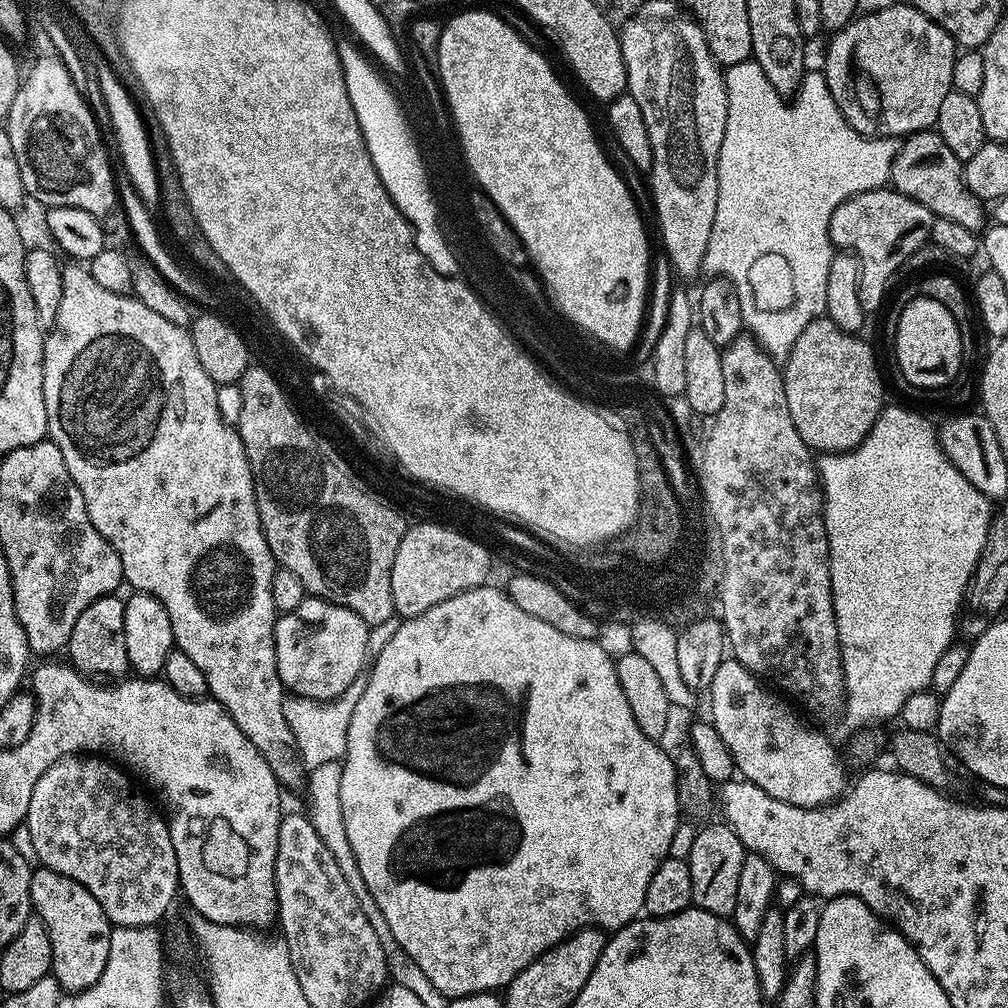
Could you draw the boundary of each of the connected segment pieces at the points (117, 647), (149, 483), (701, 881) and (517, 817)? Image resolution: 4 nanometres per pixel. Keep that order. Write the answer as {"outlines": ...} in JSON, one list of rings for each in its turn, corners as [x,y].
{"outlines":[[[[113,594],[90,602],[90,606],[82,610],[78,622],[74,622],[74,630],[70,630],[67,663],[93,682],[119,682],[130,672],[124,638],[124,600],[118,597]]],[[[65,263],[61,267],[60,273],[62,274],[62,302],[58,302],[56,320],[52,324],[50,331],[44,337],[44,377],[42,378],[42,390],[44,391],[44,401],[46,402],[48,436],[58,446],[58,450],[62,450],[62,458],[66,462],[66,470],[70,470],[70,478],[74,478],[78,490],[82,490],[82,502],[86,502],[86,514],[90,514],[90,522],[94,522],[94,530],[98,530],[98,534],[102,534],[102,538],[106,538],[106,542],[110,542],[112,549],[122,558],[122,570],[124,571],[127,587],[130,586],[129,589],[138,592],[148,592],[154,598],[158,598],[158,602],[162,602],[166,614],[170,614],[170,626],[172,627],[172,639],[175,647],[184,654],[190,654],[190,659],[198,665],[198,670],[202,670],[202,674],[208,683],[208,692],[210,693],[211,699],[218,701],[228,711],[230,718],[234,718],[234,726],[238,726],[238,730],[242,730],[242,734],[246,734],[246,738],[250,738],[250,742],[254,742],[254,750],[258,750],[262,754],[262,758],[266,758],[266,766],[270,766],[270,770],[274,774],[276,781],[279,782],[281,789],[303,789],[306,784],[306,769],[300,757],[300,752],[296,749],[294,734],[290,734],[290,726],[286,723],[286,718],[282,714],[282,702],[286,695],[286,689],[284,683],[280,680],[278,662],[276,661],[276,618],[278,613],[274,606],[274,597],[270,594],[270,582],[274,582],[274,574],[278,565],[276,559],[272,556],[270,546],[266,542],[266,534],[260,525],[260,515],[258,514],[258,506],[256,505],[256,491],[254,490],[252,467],[248,461],[248,451],[244,449],[244,443],[242,442],[239,431],[233,425],[227,424],[218,410],[218,394],[216,393],[218,385],[210,378],[210,374],[206,374],[206,370],[202,370],[202,362],[198,362],[198,353],[194,350],[192,334],[188,328],[183,328],[174,322],[170,322],[167,318],[162,318],[162,314],[157,314],[155,310],[149,310],[147,306],[142,306],[142,302],[131,294],[123,296],[122,294],[114,294],[114,290],[104,289],[99,282],[94,282],[94,278],[88,273],[87,267],[83,263]]],[[[723,822],[705,823],[697,831],[694,846],[690,846],[687,858],[694,886],[693,905],[721,918],[731,917],[734,901],[738,899],[738,877],[745,855],[744,843],[740,841],[738,834],[734,834],[730,825]]],[[[485,586],[485,587],[483,587],[483,588],[471,588],[471,589],[470,589],[470,590],[466,590],[466,591],[465,591],[465,592],[459,592],[459,594],[458,594],[458,595],[457,595],[457,596],[455,596],[455,597],[454,597],[454,598],[446,598],[446,602],[438,602],[438,606],[430,606],[430,610],[426,610],[426,611],[425,611],[425,612],[423,612],[423,613],[422,613],[422,614],[418,614],[418,615],[417,615],[417,616],[410,616],[410,617],[407,617],[407,619],[405,619],[405,620],[404,620],[404,621],[403,621],[403,622],[400,622],[400,625],[398,625],[398,626],[397,626],[397,628],[396,628],[396,633],[394,633],[394,634],[393,634],[393,636],[392,636],[392,637],[390,637],[390,638],[389,638],[389,640],[388,640],[388,641],[386,641],[386,642],[385,642],[385,644],[384,644],[384,645],[382,645],[382,646],[381,646],[381,648],[380,648],[380,653],[378,653],[378,654],[377,654],[377,656],[376,656],[376,653],[375,653],[375,656],[374,656],[374,659],[373,659],[373,660],[372,660],[372,661],[371,661],[371,664],[370,664],[370,682],[366,682],[366,691],[365,691],[365,692],[363,692],[363,694],[362,694],[362,698],[361,698],[361,699],[360,699],[360,700],[359,700],[359,702],[358,702],[358,707],[356,707],[356,709],[354,709],[354,718],[350,718],[350,734],[349,734],[349,735],[348,735],[348,737],[347,737],[347,738],[346,738],[346,750],[345,750],[345,751],[344,751],[344,759],[343,759],[343,761],[342,761],[342,763],[343,763],[343,765],[344,765],[344,769],[343,769],[343,770],[342,770],[342,818],[343,818],[343,819],[344,819],[344,821],[345,821],[345,822],[346,822],[346,838],[350,838],[350,846],[354,846],[354,858],[358,858],[358,870],[362,870],[362,878],[366,878],[366,886],[367,886],[367,887],[368,887],[368,889],[369,889],[369,890],[370,890],[370,894],[371,894],[371,895],[372,895],[372,897],[373,897],[373,898],[374,898],[374,902],[378,902],[378,910],[382,910],[382,914],[383,914],[383,915],[384,915],[384,916],[385,916],[385,917],[386,917],[386,923],[388,923],[388,924],[389,924],[389,925],[390,925],[390,934],[394,934],[394,938],[395,938],[395,939],[396,939],[396,940],[397,940],[397,942],[398,942],[398,943],[400,943],[400,945],[401,945],[401,946],[402,946],[402,950],[403,950],[403,951],[404,951],[404,952],[405,952],[405,953],[406,953],[406,955],[408,955],[408,956],[409,956],[409,957],[410,957],[410,959],[411,959],[411,960],[413,960],[413,961],[414,961],[414,962],[418,962],[418,966],[419,966],[419,968],[420,968],[420,969],[422,969],[422,974],[426,974],[426,978],[430,978],[430,982],[434,982],[434,986],[438,986],[438,990],[439,990],[439,991],[440,991],[440,993],[441,993],[441,994],[443,994],[443,995],[444,995],[444,996],[446,996],[446,997],[449,997],[449,998],[455,998],[455,997],[457,997],[457,996],[469,996],[469,995],[470,995],[470,994],[478,994],[478,993],[479,993],[479,992],[496,992],[496,991],[497,991],[497,990],[503,990],[503,989],[505,989],[505,988],[507,988],[507,987],[508,987],[508,983],[509,983],[509,982],[510,982],[510,981],[511,981],[511,980],[512,980],[512,979],[514,979],[514,977],[515,977],[515,976],[516,976],[516,975],[517,975],[517,974],[519,974],[519,972],[521,972],[521,971],[522,971],[522,970],[526,970],[526,966],[530,966],[530,962],[534,962],[534,961],[535,961],[535,960],[536,960],[536,959],[537,959],[537,958],[538,958],[538,957],[539,957],[539,956],[541,956],[541,954],[543,954],[543,953],[544,953],[544,952],[545,952],[545,951],[546,951],[546,950],[550,950],[550,949],[551,949],[551,948],[552,948],[552,947],[554,947],[554,946],[555,946],[555,944],[557,944],[557,943],[558,943],[558,942],[562,942],[562,941],[563,941],[563,940],[565,940],[565,939],[566,939],[566,937],[567,937],[567,936],[568,936],[568,935],[569,935],[569,934],[570,934],[570,933],[571,933],[571,932],[577,932],[577,930],[578,930],[578,929],[579,929],[579,928],[603,928],[603,929],[605,929],[605,930],[615,930],[615,929],[617,929],[617,928],[625,928],[625,927],[626,927],[626,926],[627,926],[627,925],[628,925],[628,924],[631,924],[631,923],[632,923],[632,921],[633,921],[633,920],[635,920],[635,919],[637,919],[637,917],[639,917],[639,916],[640,916],[640,915],[641,915],[641,913],[643,913],[643,912],[644,912],[644,899],[645,899],[645,898],[646,898],[646,886],[650,886],[650,878],[654,878],[654,870],[658,870],[658,866],[659,866],[659,865],[660,865],[660,863],[662,863],[662,862],[663,862],[663,860],[667,860],[667,859],[668,859],[668,857],[669,857],[669,854],[668,854],[668,851],[669,851],[669,850],[670,850],[670,842],[671,842],[671,841],[672,841],[672,839],[673,839],[673,838],[674,838],[674,834],[675,834],[675,833],[676,833],[676,828],[677,828],[677,826],[678,826],[678,825],[680,825],[680,824],[681,824],[681,822],[682,822],[682,817],[681,817],[681,815],[680,815],[680,807],[679,807],[679,806],[678,806],[678,790],[677,790],[677,789],[676,789],[676,762],[675,762],[675,759],[673,759],[673,757],[672,757],[672,756],[671,756],[671,755],[669,755],[669,756],[667,756],[667,754],[666,754],[666,753],[664,753],[664,752],[663,752],[663,750],[662,750],[662,749],[660,749],[660,747],[661,747],[661,745],[660,745],[660,744],[659,744],[659,743],[657,743],[657,741],[654,741],[654,740],[651,740],[651,739],[650,739],[650,738],[646,738],[646,734],[642,734],[642,730],[638,730],[638,722],[634,722],[634,714],[630,714],[630,706],[629,706],[629,704],[627,704],[627,702],[626,702],[626,694],[622,694],[622,686],[618,686],[618,674],[617,674],[617,673],[616,673],[616,661],[615,661],[615,659],[613,659],[613,657],[612,657],[612,656],[611,656],[611,655],[610,655],[610,656],[609,656],[609,657],[608,657],[608,652],[607,652],[607,650],[606,650],[606,649],[604,649],[604,648],[603,648],[603,646],[602,646],[602,645],[600,645],[600,642],[597,642],[597,641],[596,641],[596,640],[579,640],[579,639],[578,639],[578,638],[570,638],[570,637],[569,637],[569,636],[567,636],[567,635],[566,635],[566,634],[562,634],[562,630],[554,630],[554,626],[549,626],[549,625],[548,625],[548,623],[547,623],[547,622],[542,622],[542,621],[540,621],[540,620],[539,620],[539,618],[534,618],[534,617],[533,617],[533,616],[532,616],[532,615],[530,615],[530,614],[526,614],[526,610],[518,610],[518,606],[514,606],[514,602],[513,602],[513,601],[512,601],[512,600],[511,600],[511,599],[510,599],[510,598],[509,598],[509,597],[508,597],[508,593],[507,593],[507,591],[505,591],[505,589],[504,589],[504,588],[503,588],[503,587],[500,587],[500,588],[492,588],[492,587],[493,587],[493,586]]]]}

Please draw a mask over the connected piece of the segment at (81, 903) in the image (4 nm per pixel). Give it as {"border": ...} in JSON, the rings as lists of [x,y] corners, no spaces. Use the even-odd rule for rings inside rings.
{"border":[[[40,866],[33,871],[30,878],[30,898],[35,915],[44,923],[50,934],[52,943],[51,975],[55,976],[61,989],[65,993],[73,994],[94,986],[106,966],[107,955],[110,951],[110,936],[113,930],[113,925],[109,924],[102,906],[98,906],[97,900],[94,899],[94,894],[87,892],[78,882]]]}

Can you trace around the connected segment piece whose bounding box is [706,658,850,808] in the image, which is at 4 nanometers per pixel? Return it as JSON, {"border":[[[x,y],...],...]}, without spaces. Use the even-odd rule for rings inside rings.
{"border":[[[726,658],[714,673],[714,682],[708,687],[706,699],[712,703],[710,722],[722,734],[722,742],[730,750],[737,773],[754,786],[766,790],[774,798],[799,808],[823,808],[844,796],[850,776],[844,773],[844,764],[836,748],[820,732],[807,728],[782,701],[775,691],[769,690],[759,676],[755,676],[735,658]]]}

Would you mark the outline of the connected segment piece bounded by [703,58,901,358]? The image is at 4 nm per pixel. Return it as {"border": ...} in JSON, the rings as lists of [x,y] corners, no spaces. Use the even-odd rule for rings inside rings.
{"border":[[[746,59],[737,64],[729,64],[723,69],[724,85],[728,109],[726,110],[726,134],[722,138],[722,150],[718,158],[718,210],[714,214],[714,230],[710,230],[710,242],[706,248],[703,271],[712,278],[723,278],[738,290],[738,302],[742,302],[742,318],[745,329],[750,330],[757,342],[774,358],[787,357],[788,352],[798,342],[798,334],[811,320],[823,317],[826,306],[826,278],[830,274],[830,262],[834,255],[834,245],[830,238],[830,218],[834,210],[842,202],[852,196],[869,192],[875,188],[883,188],[892,179],[892,163],[901,146],[899,139],[884,139],[878,136],[863,136],[846,122],[842,110],[834,102],[830,94],[830,86],[826,86],[823,71],[805,71],[802,91],[789,102],[778,94],[774,86],[770,86],[770,78],[762,74],[762,66],[754,59]]]}

